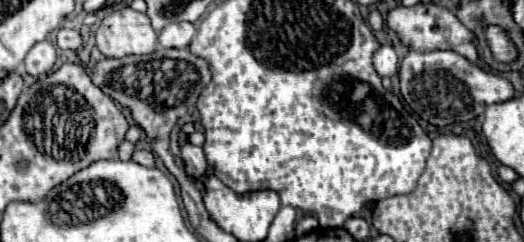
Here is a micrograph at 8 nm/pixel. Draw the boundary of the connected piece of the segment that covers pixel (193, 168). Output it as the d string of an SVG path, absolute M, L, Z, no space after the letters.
M190 142L182 144L182 160L184 160L184 170L190 178L198 180L206 174L208 170L208 162L204 156L204 150L200 146L194 146Z

